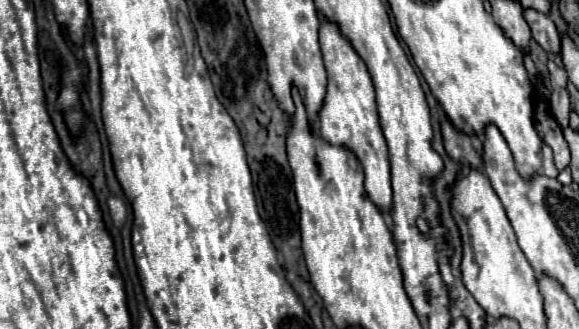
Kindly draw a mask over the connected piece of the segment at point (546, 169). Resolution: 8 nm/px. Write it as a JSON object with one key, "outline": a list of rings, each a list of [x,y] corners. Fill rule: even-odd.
{"outline":[[[543,144],[543,174],[547,178],[557,178],[557,174],[559,174],[559,170],[553,164],[553,152],[547,144]]]}

